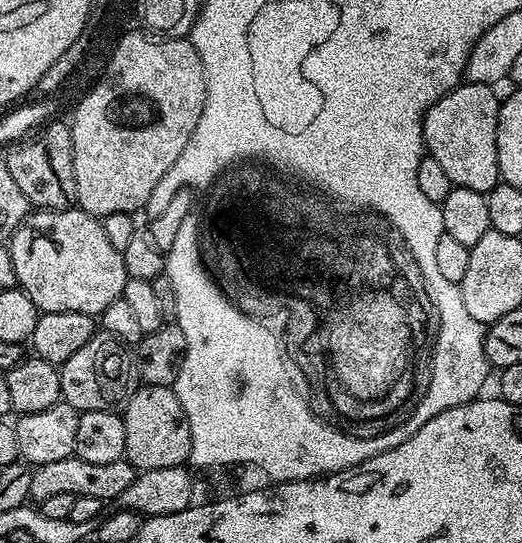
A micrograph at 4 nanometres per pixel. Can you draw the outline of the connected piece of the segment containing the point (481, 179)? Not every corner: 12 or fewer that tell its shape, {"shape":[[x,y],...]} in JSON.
{"shape":[[463,82],[423,114],[426,155],[454,187],[501,183],[489,84]]}

